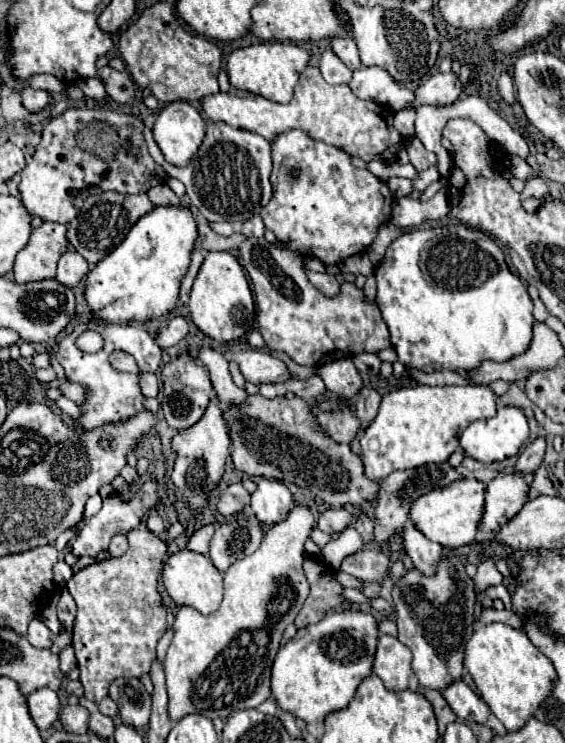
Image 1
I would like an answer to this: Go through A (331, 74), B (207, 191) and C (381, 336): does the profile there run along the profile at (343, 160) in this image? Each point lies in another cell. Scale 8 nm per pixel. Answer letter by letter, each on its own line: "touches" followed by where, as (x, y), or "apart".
A: apart
B: touches (269, 178)
C: touches (293, 250)

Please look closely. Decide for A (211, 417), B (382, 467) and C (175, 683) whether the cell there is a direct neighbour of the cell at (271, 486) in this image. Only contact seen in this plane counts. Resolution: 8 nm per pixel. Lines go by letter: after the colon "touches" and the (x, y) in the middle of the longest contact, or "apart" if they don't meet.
A: apart
B: apart
C: touches (282, 519)

